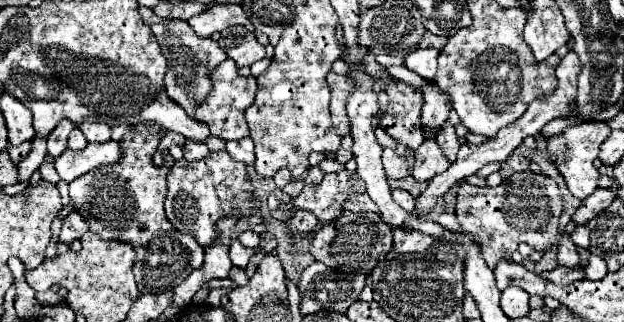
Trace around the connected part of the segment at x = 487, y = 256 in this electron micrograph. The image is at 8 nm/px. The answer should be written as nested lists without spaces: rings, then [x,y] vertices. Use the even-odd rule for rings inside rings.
[[[533,171],[515,173],[509,179],[503,179],[499,187],[475,187],[463,183],[455,201],[459,223],[465,231],[481,239],[483,259],[491,269],[495,269],[501,259],[509,259],[509,255],[517,251],[519,243],[529,243],[539,253],[551,251],[559,233],[561,209],[557,183]]]

